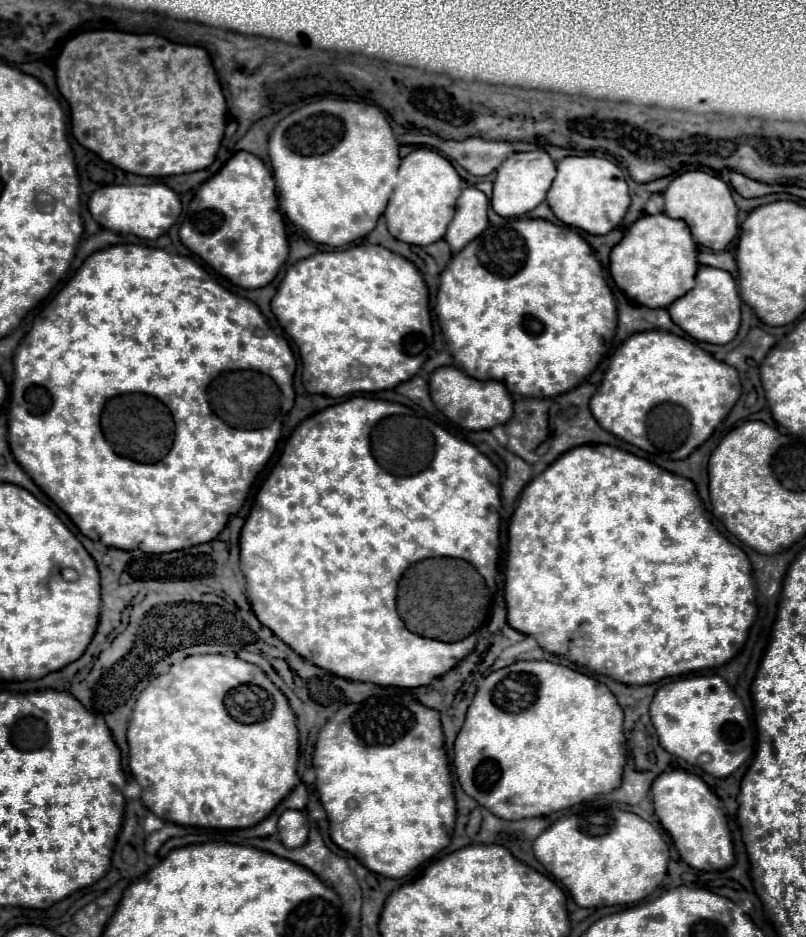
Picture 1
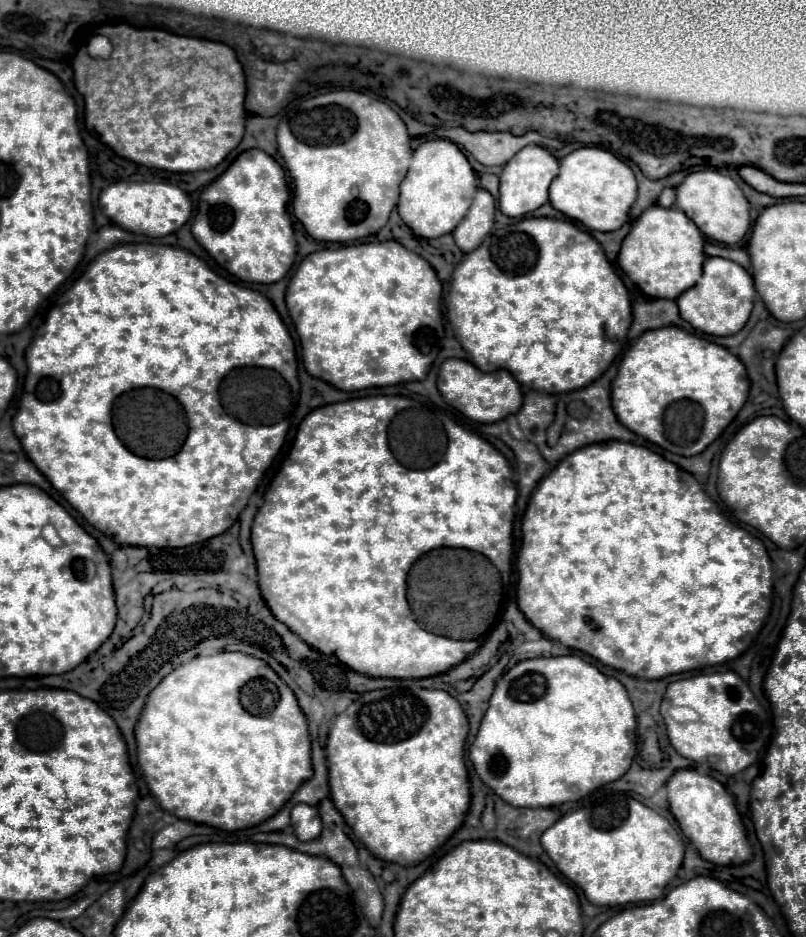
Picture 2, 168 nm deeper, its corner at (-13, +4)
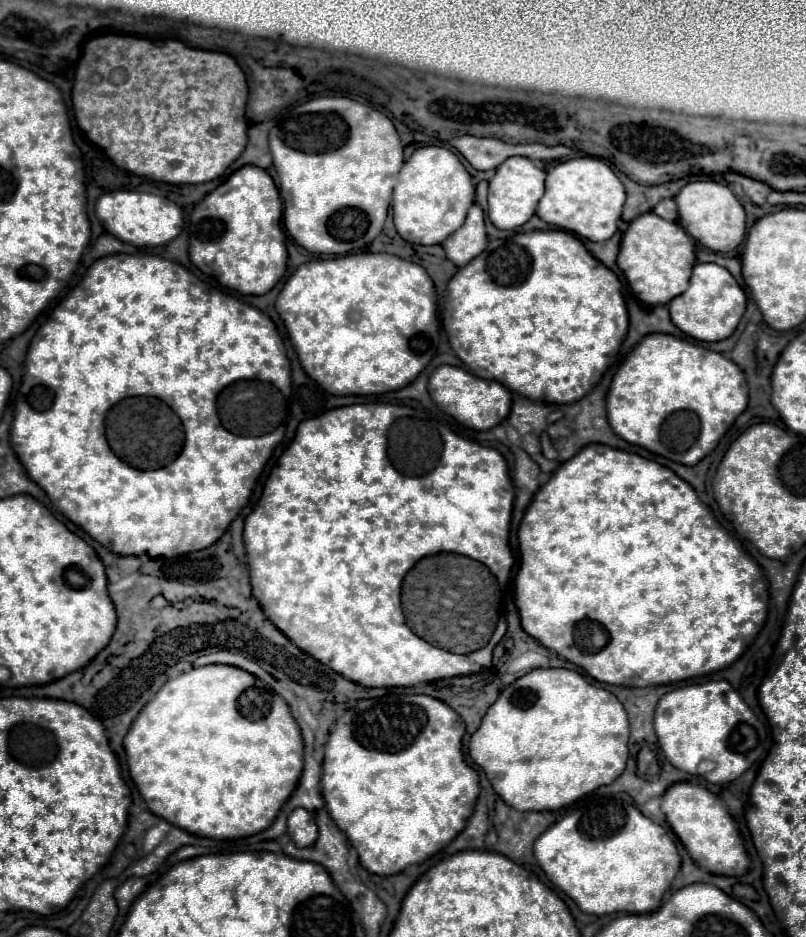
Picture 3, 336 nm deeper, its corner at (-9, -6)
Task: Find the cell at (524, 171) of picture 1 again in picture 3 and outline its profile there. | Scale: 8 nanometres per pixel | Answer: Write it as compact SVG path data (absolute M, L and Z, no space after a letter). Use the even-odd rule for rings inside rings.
M511 157L505 159L493 179L489 181L489 219L497 229L517 229L525 225L533 215L539 199L545 193L545 171L531 159Z

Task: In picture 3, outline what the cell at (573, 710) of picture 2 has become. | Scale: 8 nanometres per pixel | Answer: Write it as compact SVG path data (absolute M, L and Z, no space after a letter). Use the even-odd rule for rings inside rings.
M533 669L527 675L519 677L515 683L511 683L509 687L505 687L501 691L499 699L487 709L487 713L485 713L479 729L471 735L469 755L487 773L487 779L491 781L495 793L501 795L505 799L505 803L511 805L513 809L517 809L517 811L545 811L545 809L553 811L553 809L561 809L561 807L565 807L565 805L581 799L583 795L595 791L601 785L613 783L623 773L623 769L625 769L625 761L627 761L627 755L629 755L627 745L629 745L629 721L627 721L627 713L625 713L623 705L619 703L619 699L613 693L587 683L581 673L571 671L571 669Z

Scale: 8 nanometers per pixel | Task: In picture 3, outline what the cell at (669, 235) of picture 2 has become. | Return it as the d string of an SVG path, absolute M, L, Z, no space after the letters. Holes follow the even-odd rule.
M655 213L639 215L623 233L617 265L625 273L625 279L639 301L649 305L665 305L675 295L687 291L691 267L695 265L695 241L679 223L665 221Z

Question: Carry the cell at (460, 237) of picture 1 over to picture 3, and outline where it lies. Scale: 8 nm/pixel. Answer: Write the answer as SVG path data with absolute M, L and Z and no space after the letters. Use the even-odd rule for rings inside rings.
M475 203L467 213L465 223L443 241L443 249L449 261L453 261L457 267L463 267L475 255L479 255L483 247L487 247L485 215L483 209Z

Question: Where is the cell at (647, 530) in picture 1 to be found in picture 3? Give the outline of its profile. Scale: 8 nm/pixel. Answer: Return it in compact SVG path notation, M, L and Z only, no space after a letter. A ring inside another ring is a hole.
M585 445L577 455L561 463L561 467L539 489L539 493L529 505L519 525L518 541L521 549L521 567L515 579L515 595L523 629L543 647L553 649L557 655L579 665L587 671L587 675L601 683L623 687L649 687L696 679L724 669L731 671L731 666L741 657L745 647L757 637L767 617L769 593L761 567L755 563L741 543L715 521L711 511L699 501L693 487L681 477L677 477L671 469L651 459L643 459L641 455L613 449L609 445Z

